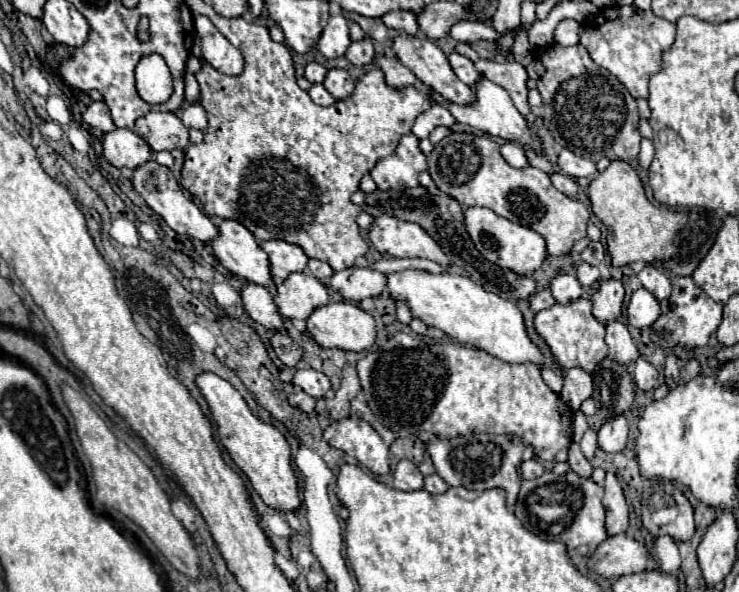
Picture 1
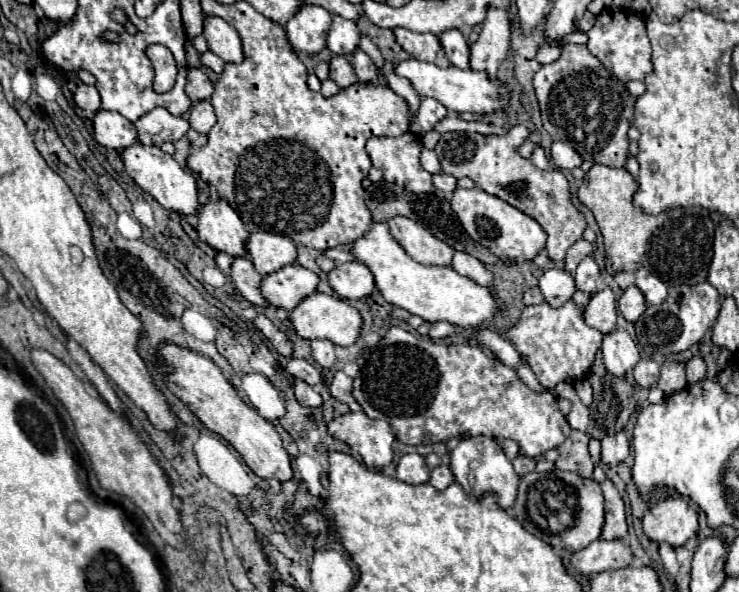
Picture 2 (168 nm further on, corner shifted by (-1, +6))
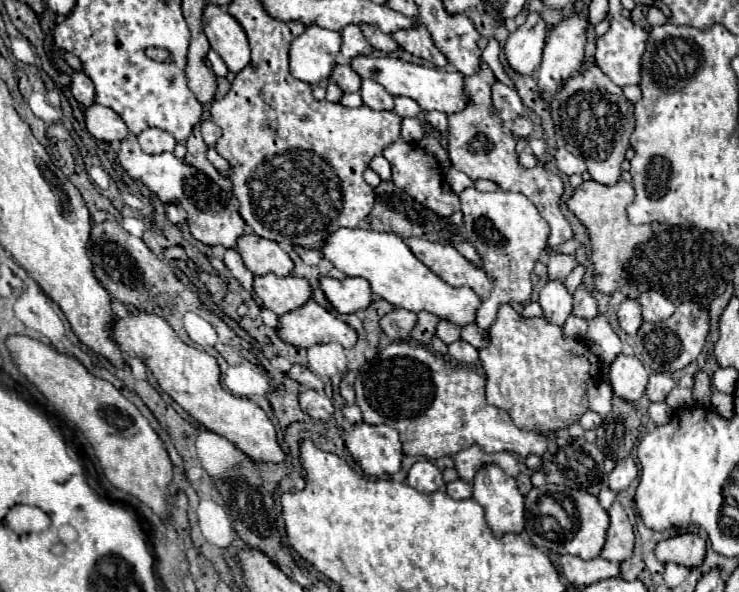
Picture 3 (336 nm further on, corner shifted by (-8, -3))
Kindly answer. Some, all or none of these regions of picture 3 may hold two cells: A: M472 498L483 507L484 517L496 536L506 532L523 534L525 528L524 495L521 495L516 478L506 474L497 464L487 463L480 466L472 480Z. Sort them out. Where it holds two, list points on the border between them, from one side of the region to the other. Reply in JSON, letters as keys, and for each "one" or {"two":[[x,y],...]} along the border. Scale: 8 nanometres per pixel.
{"A":"one"}

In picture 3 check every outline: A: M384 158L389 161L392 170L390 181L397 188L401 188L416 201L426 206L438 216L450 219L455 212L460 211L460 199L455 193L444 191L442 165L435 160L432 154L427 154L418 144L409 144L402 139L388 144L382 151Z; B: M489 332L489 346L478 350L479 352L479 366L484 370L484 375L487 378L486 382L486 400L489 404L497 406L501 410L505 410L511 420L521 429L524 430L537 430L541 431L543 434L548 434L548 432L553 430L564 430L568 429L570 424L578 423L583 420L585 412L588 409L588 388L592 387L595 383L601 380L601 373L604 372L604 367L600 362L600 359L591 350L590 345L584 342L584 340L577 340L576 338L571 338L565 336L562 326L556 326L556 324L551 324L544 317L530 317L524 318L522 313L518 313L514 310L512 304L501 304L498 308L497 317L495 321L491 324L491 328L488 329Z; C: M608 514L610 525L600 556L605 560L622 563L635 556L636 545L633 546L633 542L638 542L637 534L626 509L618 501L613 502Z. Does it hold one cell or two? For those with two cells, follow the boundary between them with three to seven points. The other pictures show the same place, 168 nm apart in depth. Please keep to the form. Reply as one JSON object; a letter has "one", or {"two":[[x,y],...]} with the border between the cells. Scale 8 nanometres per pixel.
{"A":"one","B":"one","C":"one"}

